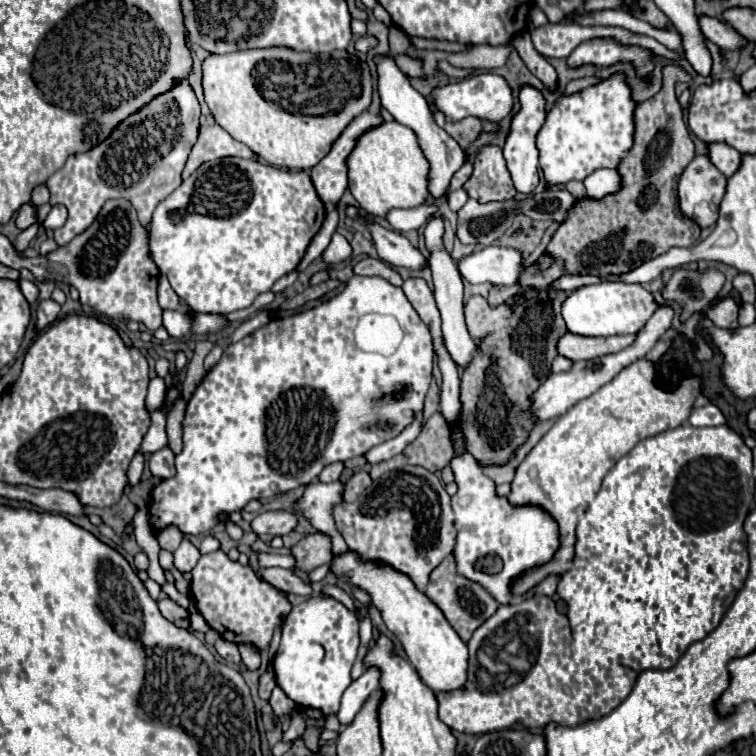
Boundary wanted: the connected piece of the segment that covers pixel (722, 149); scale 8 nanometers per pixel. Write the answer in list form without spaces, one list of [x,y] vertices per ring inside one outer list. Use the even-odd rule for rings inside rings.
[[[724,142],[708,144],[708,158],[724,176],[732,176],[740,166],[740,152]]]

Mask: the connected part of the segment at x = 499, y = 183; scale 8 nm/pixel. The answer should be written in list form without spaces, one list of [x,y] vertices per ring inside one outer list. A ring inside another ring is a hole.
[[[486,144],[474,152],[472,176],[462,186],[470,198],[480,204],[506,202],[516,196],[516,188],[508,178],[506,162],[500,146]]]

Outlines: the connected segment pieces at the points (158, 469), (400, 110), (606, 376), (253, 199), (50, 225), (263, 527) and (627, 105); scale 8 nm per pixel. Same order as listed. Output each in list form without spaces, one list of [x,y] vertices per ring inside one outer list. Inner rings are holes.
[[[168,446],[162,448],[162,450],[158,450],[156,454],[150,456],[148,466],[150,466],[152,476],[156,476],[156,478],[174,478],[174,474],[176,474],[174,452]]]
[[[376,54],[374,56],[374,64],[376,64],[376,74],[378,74],[378,94],[380,94],[380,102],[382,106],[394,116],[396,122],[408,126],[410,130],[414,130],[420,150],[424,152],[426,160],[428,160],[428,192],[432,198],[442,198],[446,194],[448,182],[452,178],[452,174],[464,164],[464,154],[462,148],[458,146],[456,140],[452,140],[444,128],[438,128],[434,124],[432,112],[428,102],[424,100],[424,96],[420,92],[416,92],[410,84],[410,80],[400,72],[400,68],[396,66],[394,58],[390,54]]]
[[[668,304],[658,306],[658,310],[652,314],[652,318],[646,322],[646,326],[640,330],[636,342],[616,354],[606,354],[594,360],[580,360],[580,362],[572,362],[572,368],[560,374],[548,374],[548,378],[540,384],[540,388],[536,392],[530,394],[530,414],[536,416],[536,422],[546,422],[550,418],[558,418],[562,414],[566,414],[576,402],[588,398],[590,394],[594,394],[600,386],[604,386],[606,382],[610,382],[624,366],[632,364],[638,358],[644,358],[648,354],[648,350],[656,344],[658,336],[672,324],[674,318],[674,308]]]
[[[246,158],[210,160],[156,206],[148,234],[150,258],[194,312],[228,314],[248,308],[258,294],[270,290],[278,278],[298,266],[310,240],[320,230],[324,214],[310,172],[284,170]]]
[[[58,204],[58,206],[52,206],[52,210],[50,210],[48,216],[44,218],[42,226],[44,226],[46,230],[56,230],[56,228],[60,228],[60,226],[66,222],[66,218],[68,218],[66,208]]]
[[[286,510],[262,512],[252,520],[252,530],[258,536],[264,536],[264,534],[284,536],[284,534],[292,532],[296,526],[298,526],[298,516],[294,512],[286,512]]]
[[[616,72],[594,86],[582,88],[580,92],[558,96],[552,108],[548,110],[546,124],[542,126],[536,142],[540,150],[540,168],[548,184],[582,180],[598,168],[618,168],[620,160],[630,152],[634,142],[634,130],[636,130],[634,112],[636,112],[636,102],[632,100],[632,90],[624,72]]]

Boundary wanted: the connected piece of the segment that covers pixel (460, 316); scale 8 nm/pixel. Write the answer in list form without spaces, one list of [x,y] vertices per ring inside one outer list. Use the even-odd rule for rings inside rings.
[[[432,216],[428,220],[428,224],[424,226],[424,240],[426,240],[426,248],[430,252],[428,264],[430,264],[430,272],[432,272],[432,280],[434,280],[436,304],[438,304],[438,310],[440,310],[440,316],[442,316],[442,336],[444,336],[446,350],[452,356],[454,364],[456,366],[468,366],[472,362],[474,352],[476,352],[476,342],[468,334],[468,328],[466,328],[466,322],[464,322],[462,278],[460,278],[458,270],[456,270],[456,262],[450,258],[450,254],[444,248],[442,236],[444,236],[444,220],[442,220],[442,216]]]

